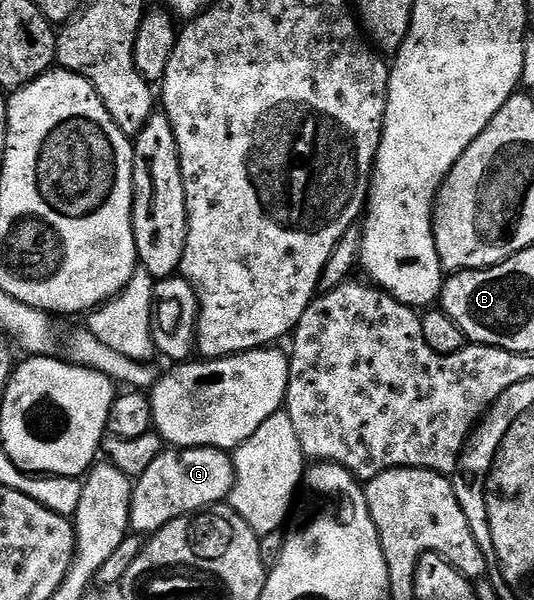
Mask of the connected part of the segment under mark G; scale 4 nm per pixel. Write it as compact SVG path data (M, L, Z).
M219 447L165 449L154 465L135 480L129 509L131 530L151 537L178 517L223 504L231 496L235 480L236 470L227 450Z

